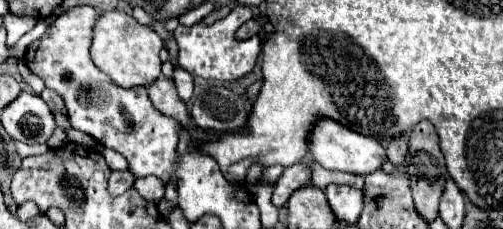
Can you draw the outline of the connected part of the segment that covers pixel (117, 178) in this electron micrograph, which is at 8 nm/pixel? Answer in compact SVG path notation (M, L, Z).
M113 172L111 178L109 178L109 186L107 190L113 194L113 196L119 196L123 192L127 192L135 182L135 176L131 172Z

